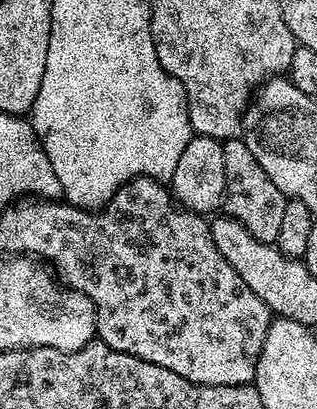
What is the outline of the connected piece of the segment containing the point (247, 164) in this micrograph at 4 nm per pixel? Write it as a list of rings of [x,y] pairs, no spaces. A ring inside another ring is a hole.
[[[244,138],[224,140],[221,148],[223,149],[223,169],[227,173],[224,214],[239,221],[239,225],[243,225],[243,229],[247,229],[247,233],[251,233],[255,241],[276,244],[279,229],[283,226],[283,209],[287,202],[284,193],[275,189],[271,177],[263,173],[263,165],[255,161],[255,153],[247,149]]]

